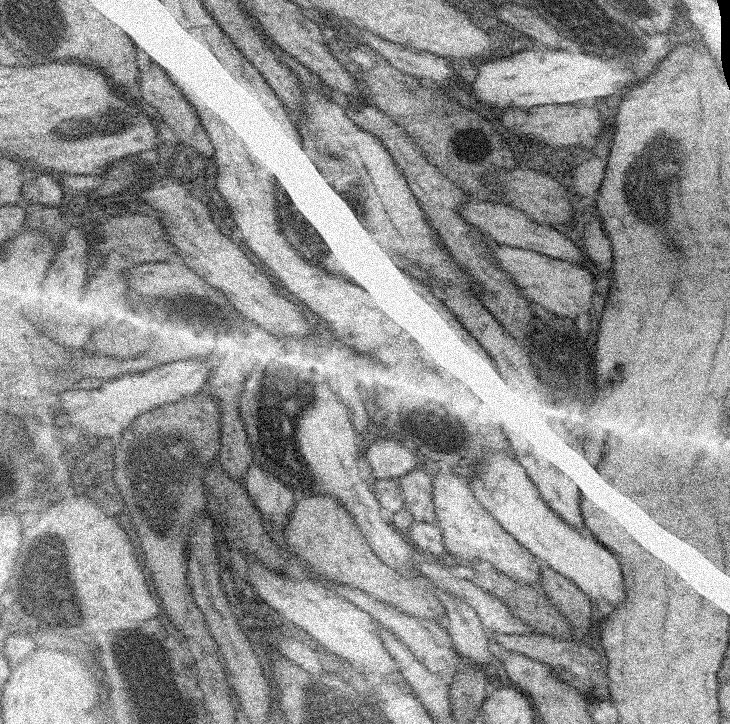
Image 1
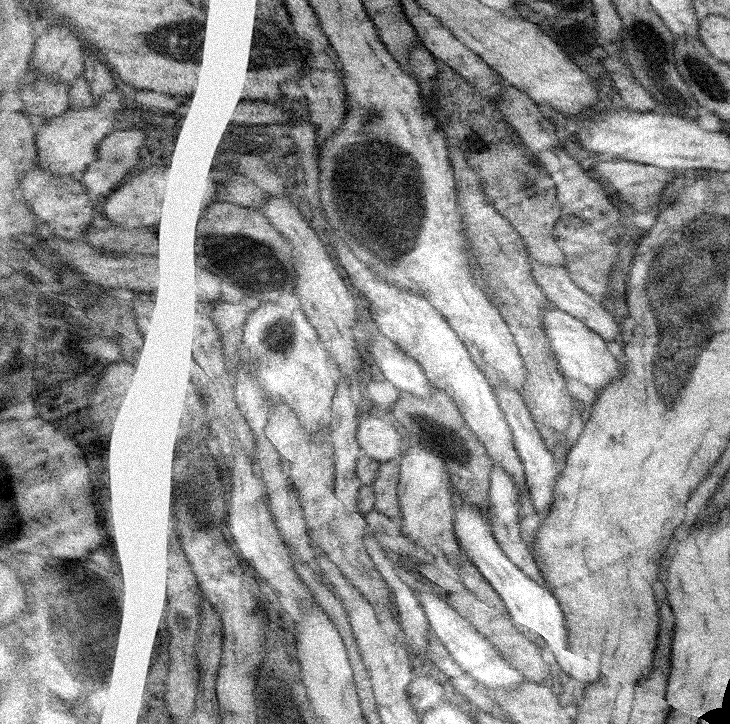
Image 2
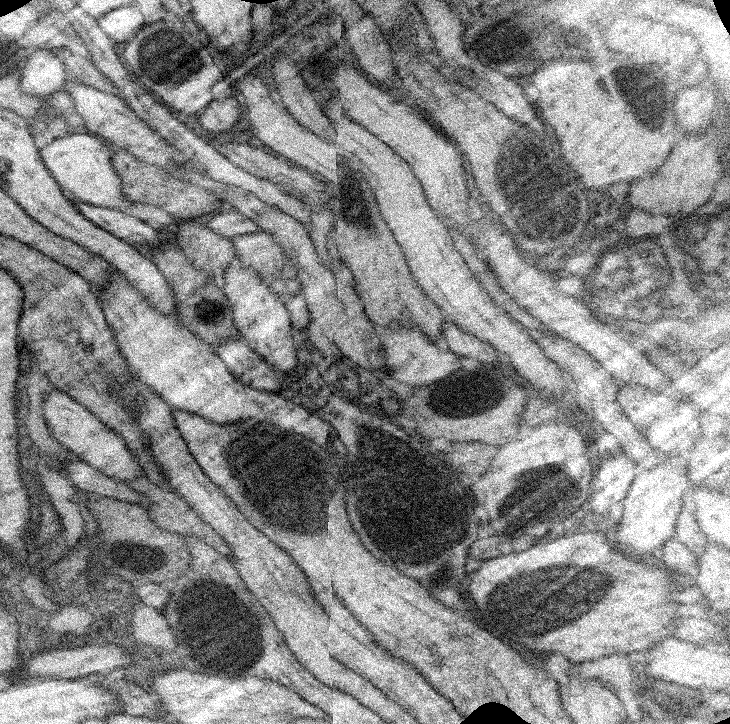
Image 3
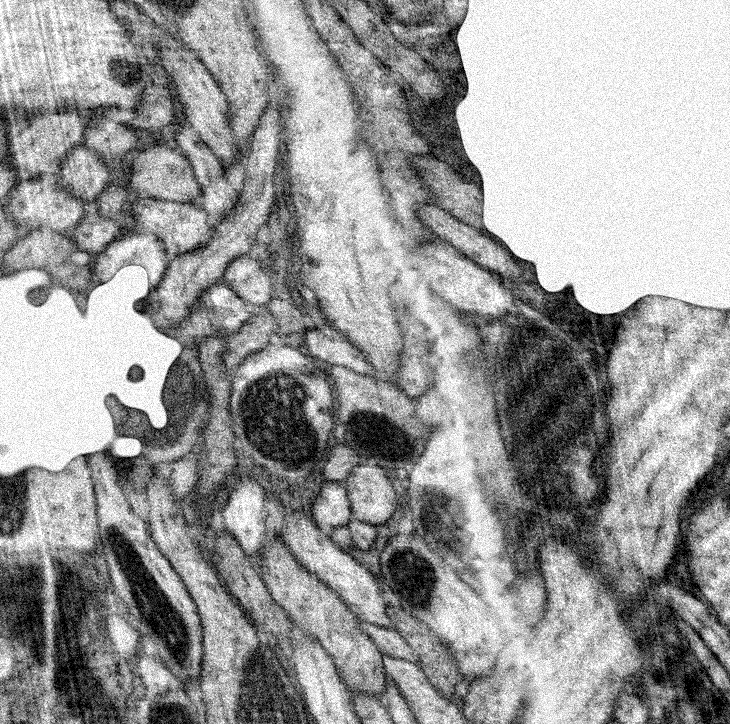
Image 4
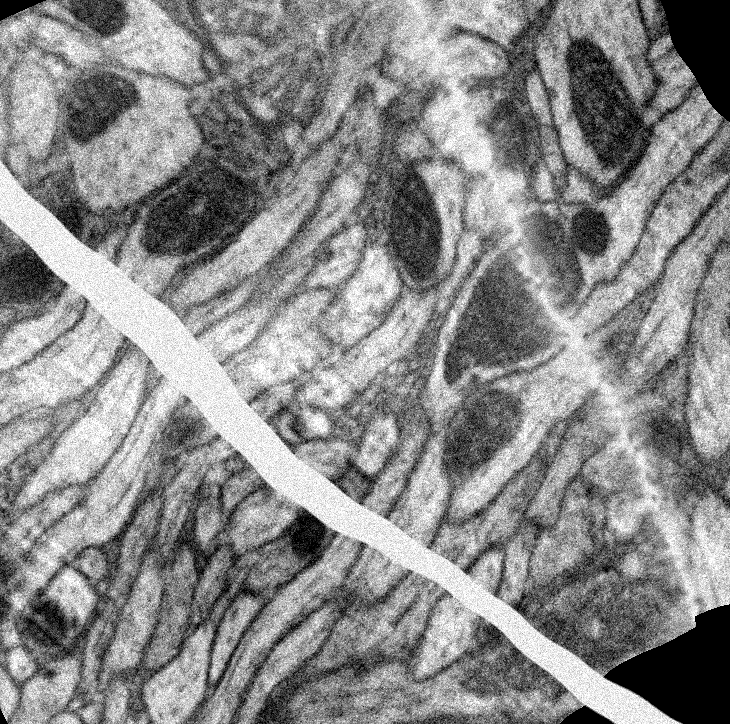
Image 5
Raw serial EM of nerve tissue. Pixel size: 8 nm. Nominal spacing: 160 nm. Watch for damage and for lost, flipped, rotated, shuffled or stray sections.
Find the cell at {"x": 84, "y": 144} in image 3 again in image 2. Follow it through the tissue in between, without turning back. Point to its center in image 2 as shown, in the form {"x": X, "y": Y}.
{"x": 538, "y": 614}

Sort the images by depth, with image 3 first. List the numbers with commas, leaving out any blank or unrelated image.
3, 5, 2, 1, 4

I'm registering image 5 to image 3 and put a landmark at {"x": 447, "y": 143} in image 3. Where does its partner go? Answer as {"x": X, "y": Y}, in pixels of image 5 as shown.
{"x": 174, "y": 292}

